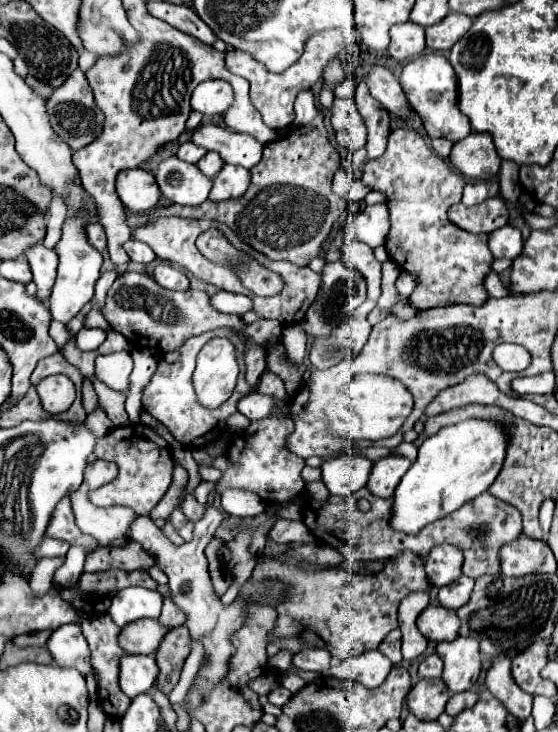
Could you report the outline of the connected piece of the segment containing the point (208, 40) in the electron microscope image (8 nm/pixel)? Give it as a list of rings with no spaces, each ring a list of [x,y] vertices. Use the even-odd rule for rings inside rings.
[[[148,1],[146,7],[150,15],[170,23],[172,27],[180,29],[186,35],[196,37],[206,45],[212,45],[216,41],[216,35],[212,33],[212,29],[188,5],[174,5],[168,1]]]

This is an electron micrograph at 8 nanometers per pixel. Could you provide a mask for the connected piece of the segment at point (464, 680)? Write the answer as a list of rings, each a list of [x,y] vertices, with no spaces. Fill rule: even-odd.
[[[456,637],[454,641],[444,641],[436,645],[436,653],[444,661],[442,679],[450,691],[460,693],[472,687],[480,675],[480,651],[478,641],[472,637]]]

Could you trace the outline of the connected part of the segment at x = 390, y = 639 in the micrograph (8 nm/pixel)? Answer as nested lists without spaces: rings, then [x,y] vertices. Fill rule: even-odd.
[[[394,629],[394,631],[388,633],[388,637],[380,643],[378,649],[380,649],[392,663],[400,663],[400,661],[402,661],[400,647],[402,647],[402,631],[400,631],[400,629]]]

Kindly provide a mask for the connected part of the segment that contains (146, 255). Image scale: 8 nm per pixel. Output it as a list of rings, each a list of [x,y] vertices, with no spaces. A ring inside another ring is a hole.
[[[130,239],[128,245],[124,245],[124,249],[126,249],[126,253],[128,253],[128,257],[132,261],[142,263],[142,265],[148,265],[148,263],[152,263],[156,259],[156,253],[146,243],[140,243],[136,239]]]

